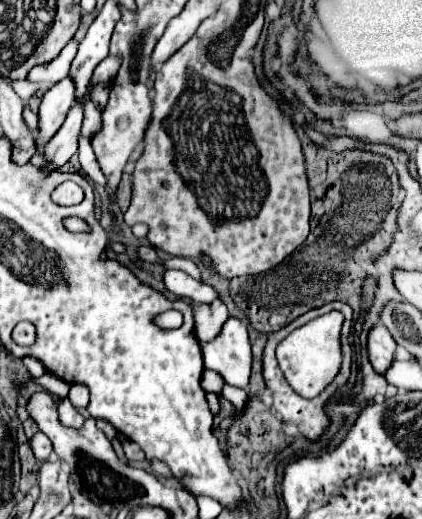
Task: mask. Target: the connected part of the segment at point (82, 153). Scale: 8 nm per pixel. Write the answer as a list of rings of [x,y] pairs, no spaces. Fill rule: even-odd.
[[[79,137],[79,149],[77,149],[77,155],[79,155],[79,165],[81,169],[87,173],[87,177],[91,181],[95,181],[97,185],[105,185],[105,175],[101,173],[99,169],[99,163],[95,159],[95,153],[93,153],[93,147],[91,147],[91,139],[87,137]]]

